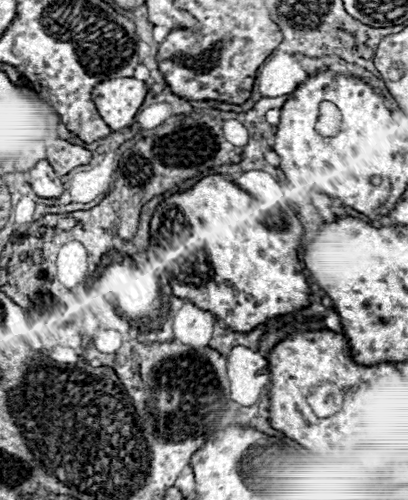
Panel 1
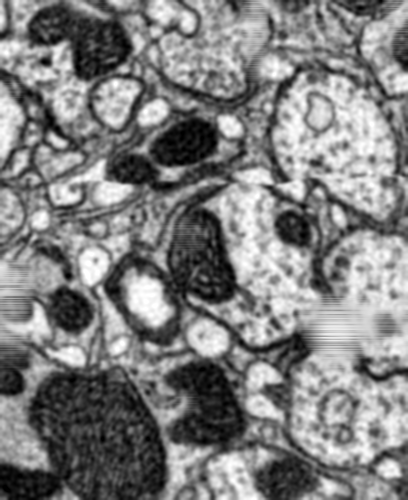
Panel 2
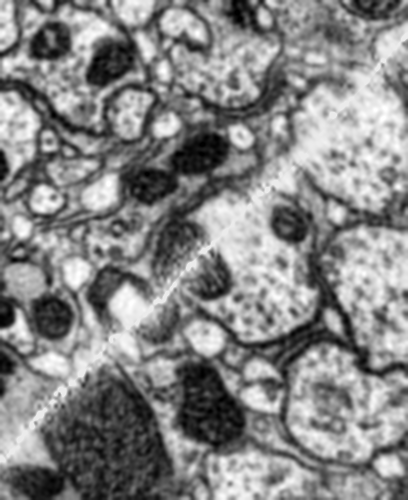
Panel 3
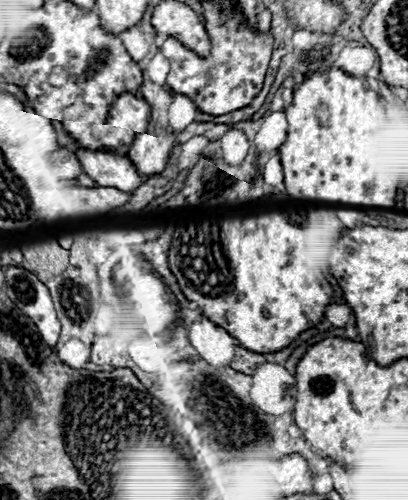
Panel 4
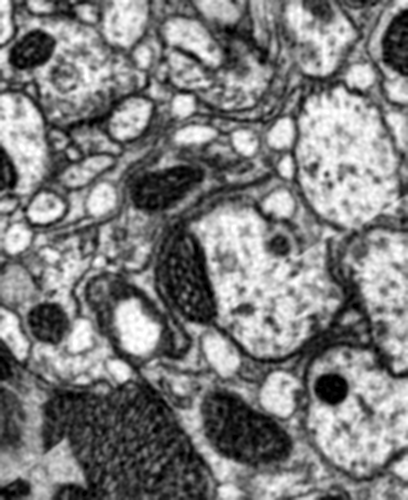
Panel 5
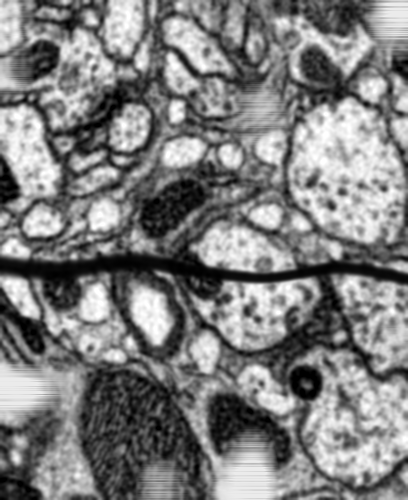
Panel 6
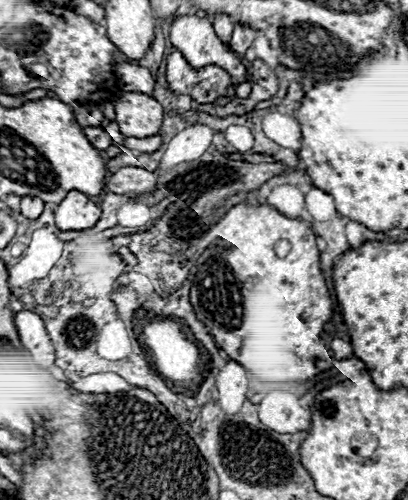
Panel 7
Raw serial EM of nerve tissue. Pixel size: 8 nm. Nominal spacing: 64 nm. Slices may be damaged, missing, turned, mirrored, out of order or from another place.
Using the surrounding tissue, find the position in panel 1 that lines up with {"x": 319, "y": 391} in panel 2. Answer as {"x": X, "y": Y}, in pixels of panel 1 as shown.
{"x": 309, "y": 381}

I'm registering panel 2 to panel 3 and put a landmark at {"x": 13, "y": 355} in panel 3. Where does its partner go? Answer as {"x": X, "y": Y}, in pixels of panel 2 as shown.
{"x": 34, "y": 349}

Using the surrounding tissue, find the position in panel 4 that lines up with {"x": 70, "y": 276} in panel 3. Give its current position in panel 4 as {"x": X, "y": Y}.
{"x": 87, "y": 253}

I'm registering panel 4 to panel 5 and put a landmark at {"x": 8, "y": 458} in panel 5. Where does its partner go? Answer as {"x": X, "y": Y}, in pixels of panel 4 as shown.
{"x": 34, "y": 450}

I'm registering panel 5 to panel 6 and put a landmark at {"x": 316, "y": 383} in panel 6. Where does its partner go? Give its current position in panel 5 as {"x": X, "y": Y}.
{"x": 344, "y": 388}

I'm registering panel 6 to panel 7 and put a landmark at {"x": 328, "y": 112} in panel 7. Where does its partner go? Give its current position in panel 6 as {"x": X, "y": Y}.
{"x": 322, "y": 136}

